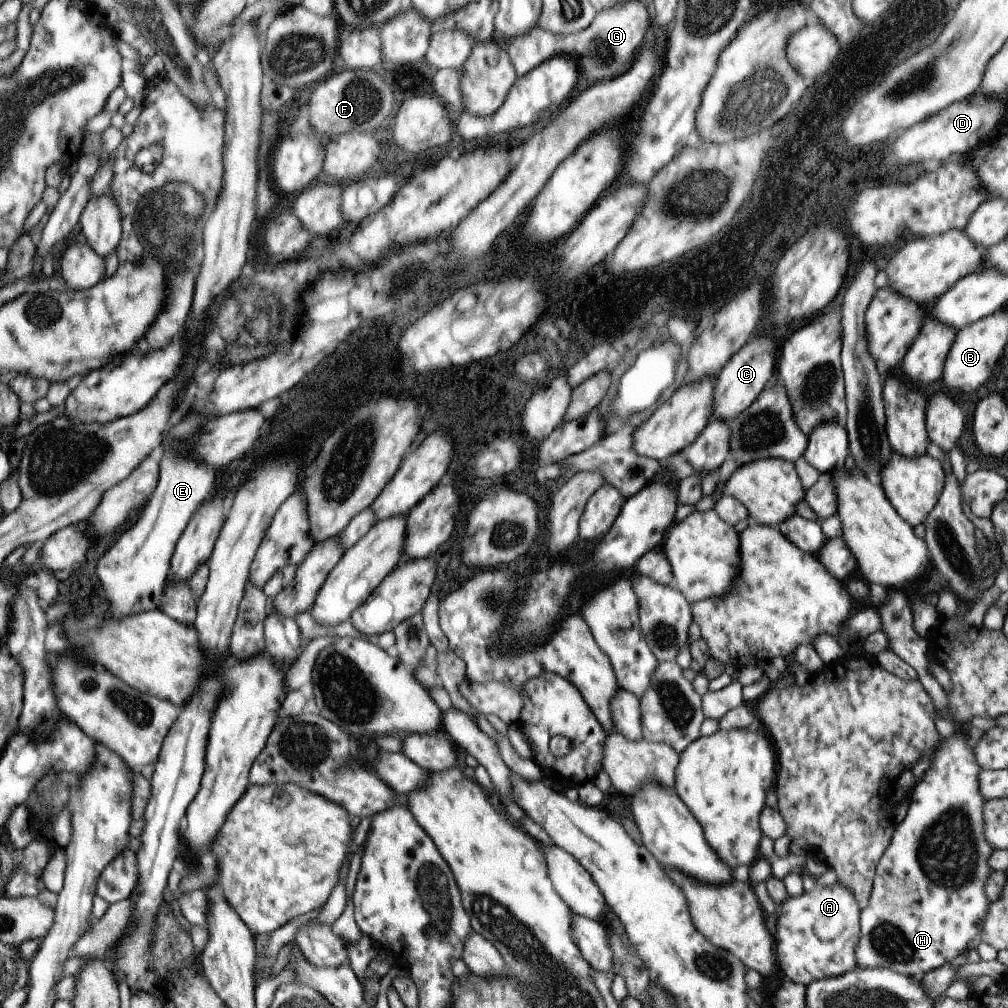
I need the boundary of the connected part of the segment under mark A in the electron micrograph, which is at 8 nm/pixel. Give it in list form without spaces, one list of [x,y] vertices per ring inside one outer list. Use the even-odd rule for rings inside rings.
[[[839,883],[816,885],[796,897],[785,897],[775,908],[774,953],[780,971],[794,983],[809,983],[843,975],[856,968],[854,948],[859,936],[860,908],[854,896]]]

